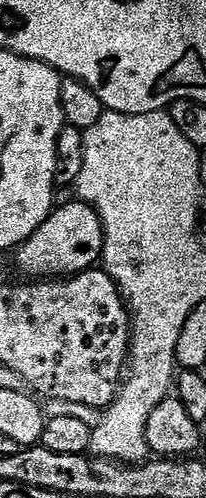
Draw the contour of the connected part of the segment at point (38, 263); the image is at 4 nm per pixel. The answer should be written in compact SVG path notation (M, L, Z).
M73 201L55 206L49 217L16 248L18 267L23 276L38 281L43 277L69 277L78 275L81 271L91 270L99 262L104 237L102 236L102 222L88 203Z

